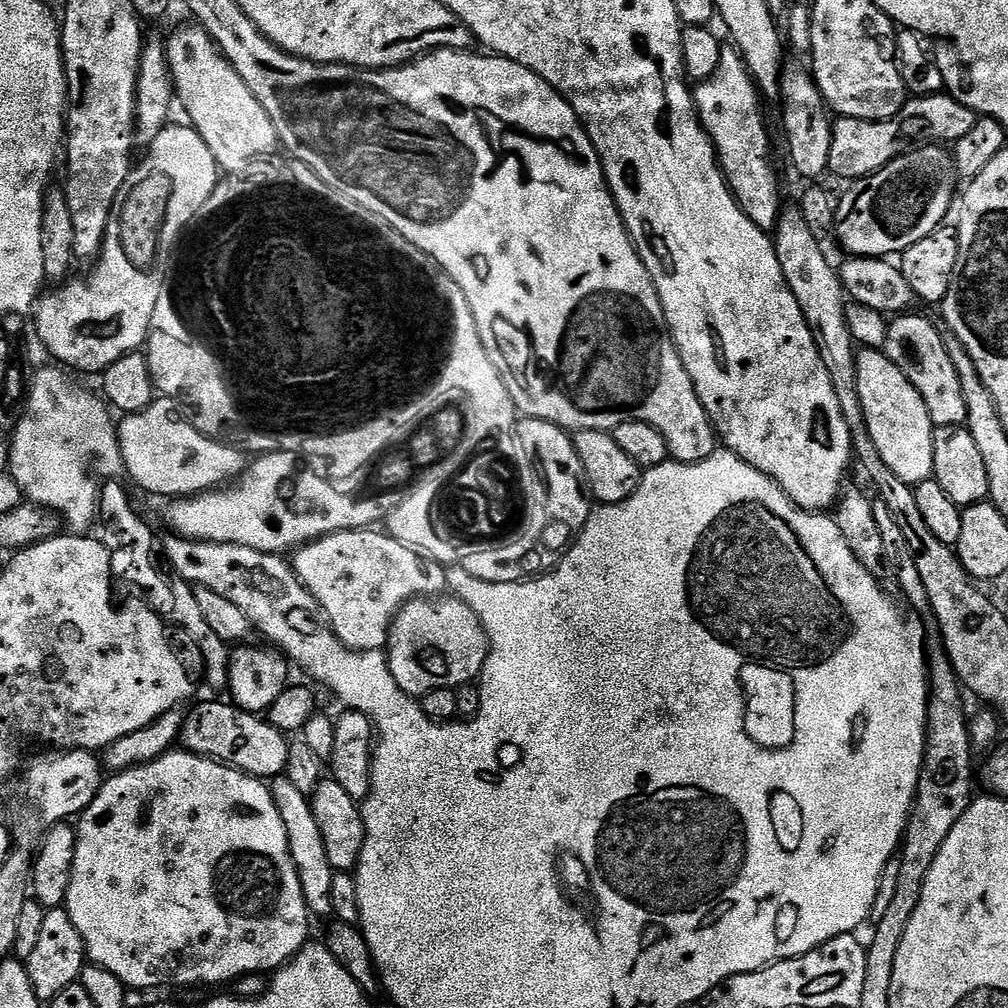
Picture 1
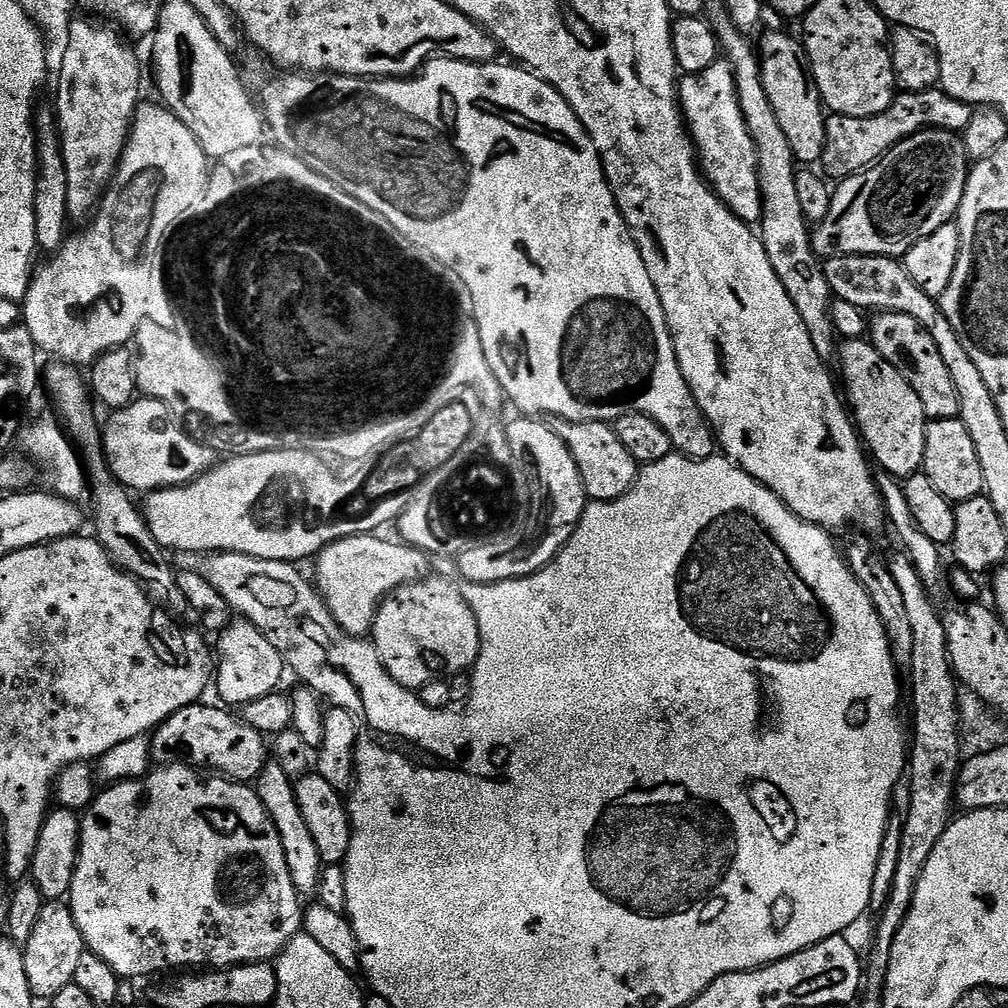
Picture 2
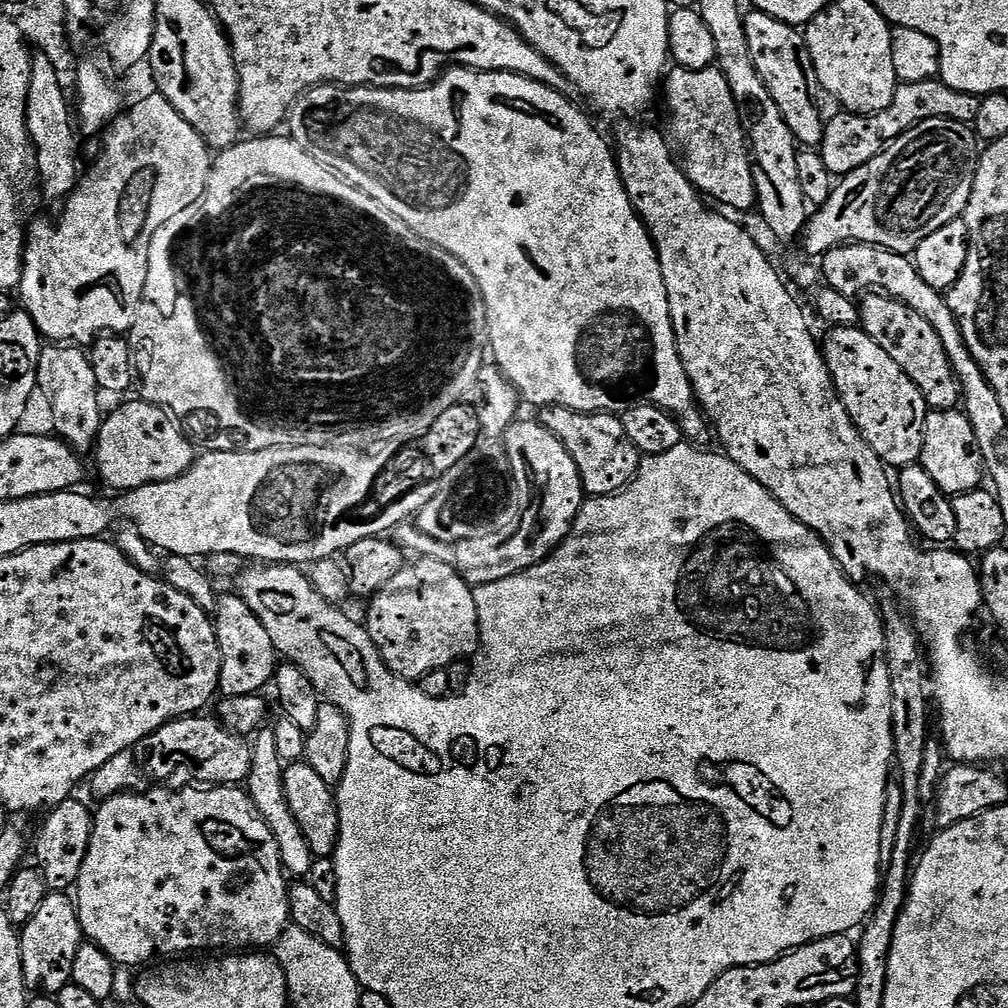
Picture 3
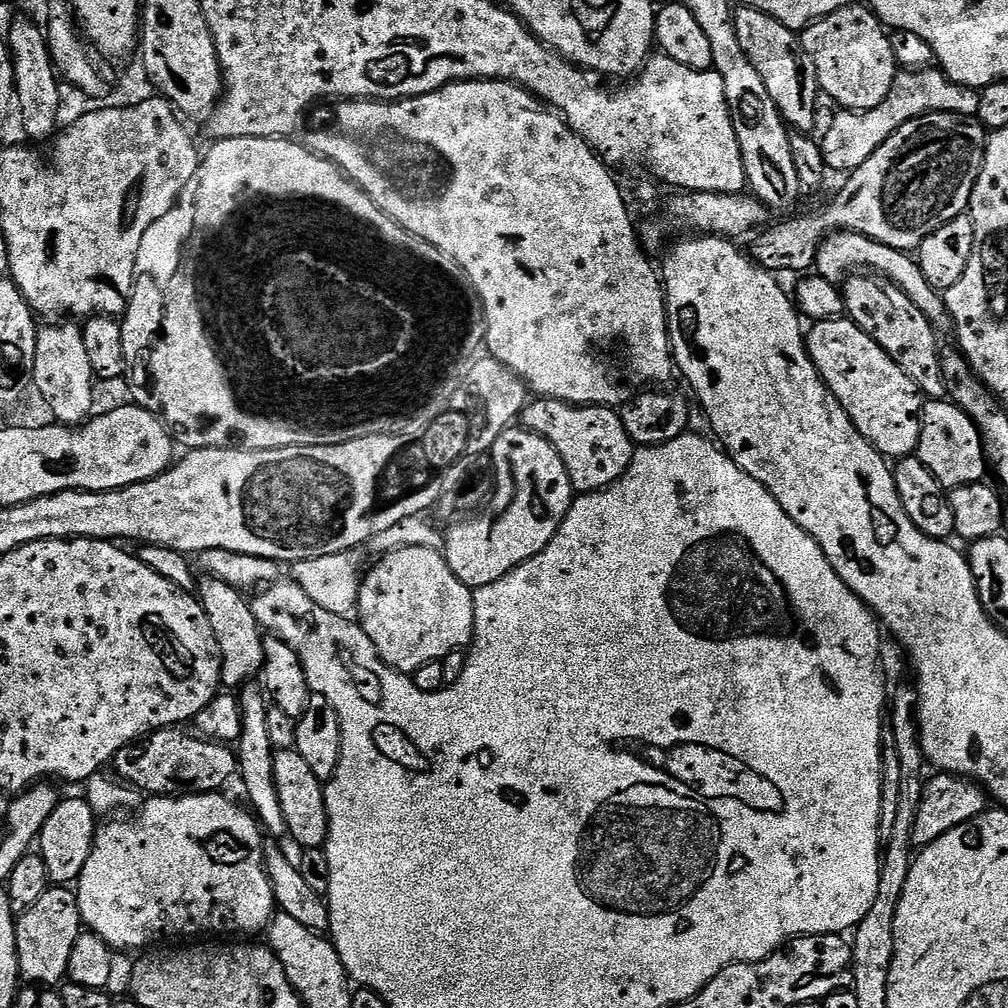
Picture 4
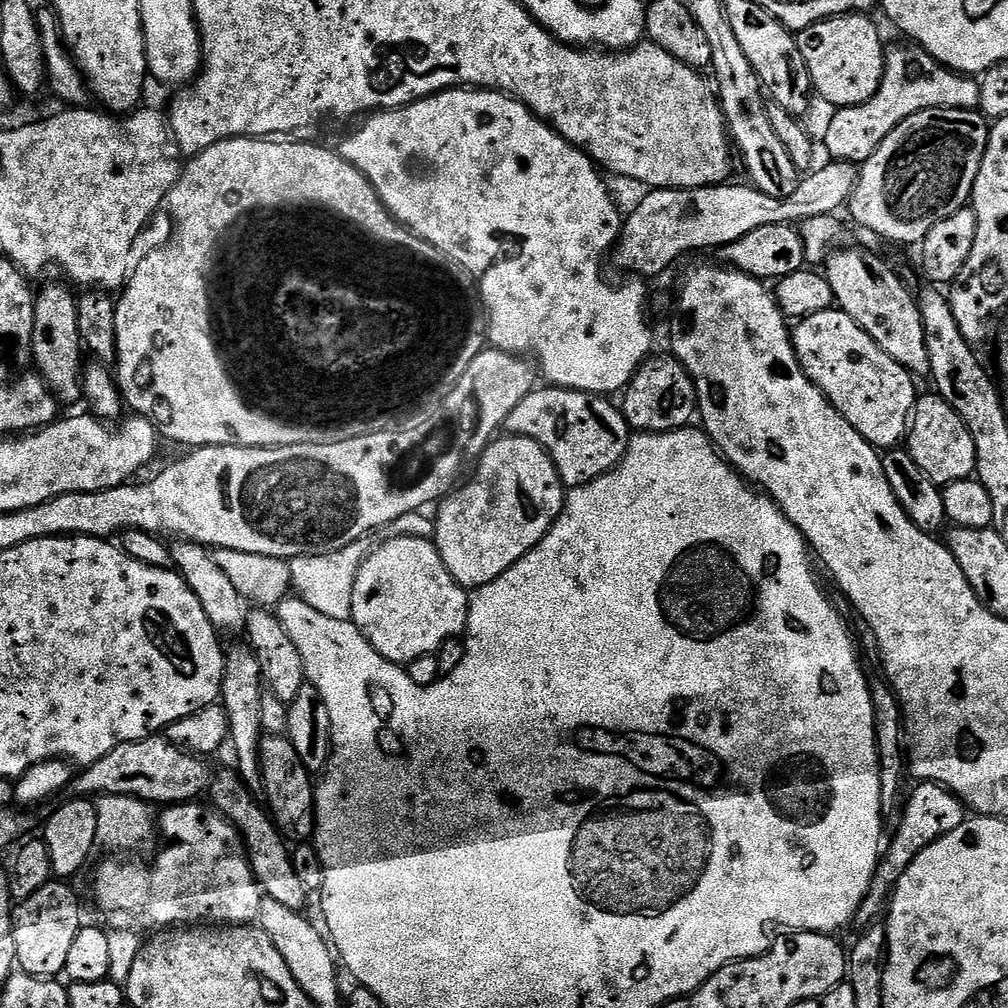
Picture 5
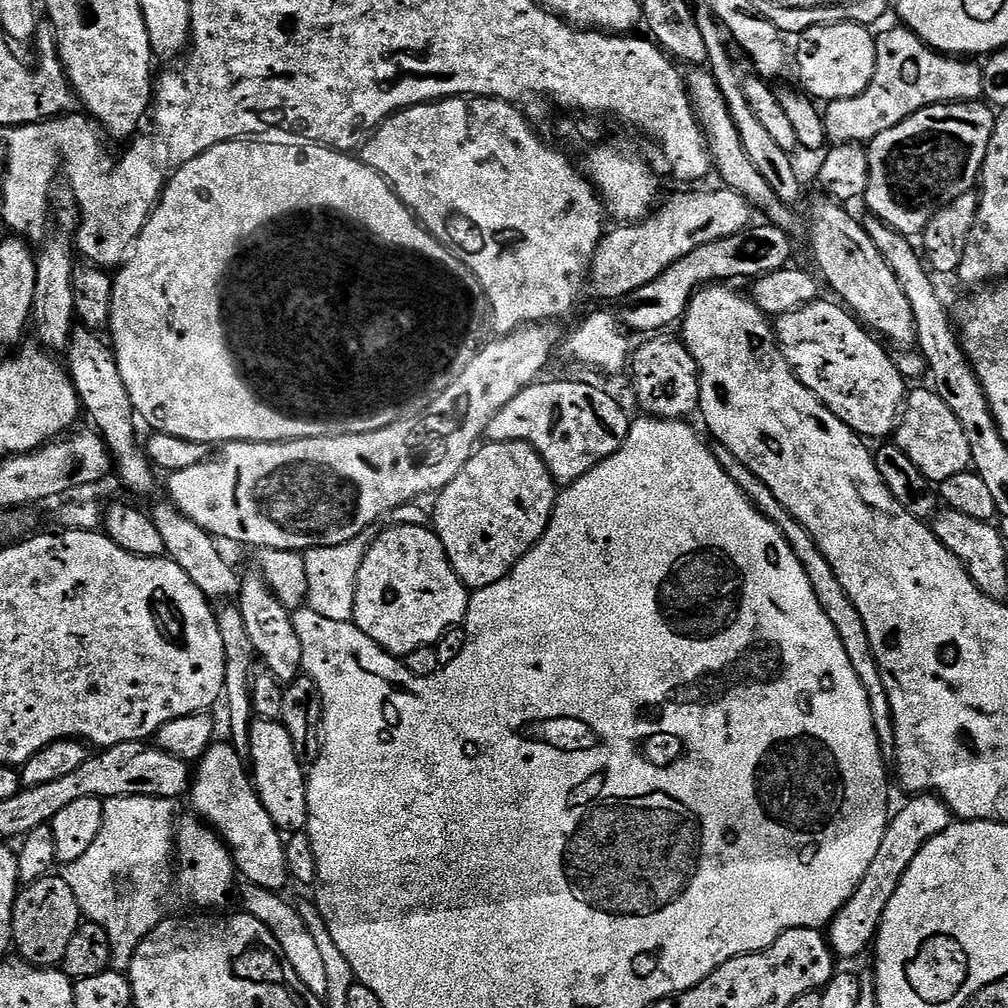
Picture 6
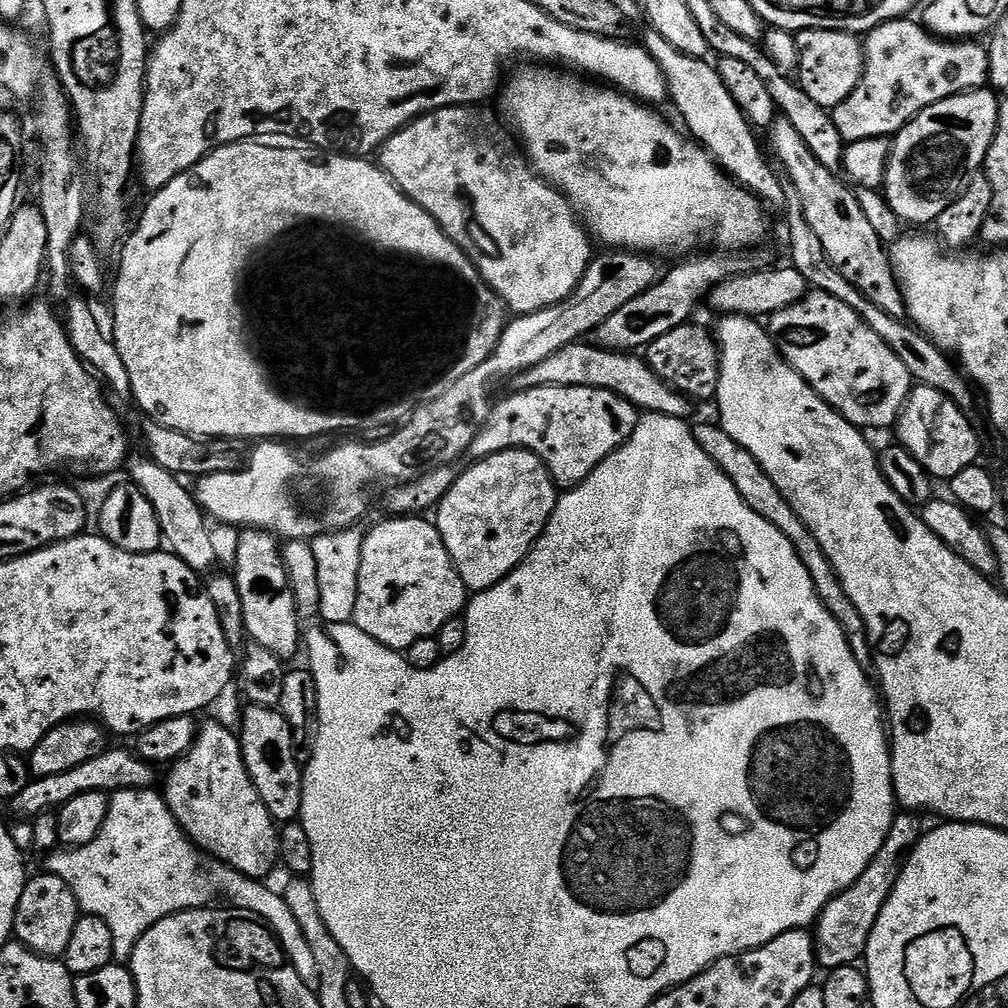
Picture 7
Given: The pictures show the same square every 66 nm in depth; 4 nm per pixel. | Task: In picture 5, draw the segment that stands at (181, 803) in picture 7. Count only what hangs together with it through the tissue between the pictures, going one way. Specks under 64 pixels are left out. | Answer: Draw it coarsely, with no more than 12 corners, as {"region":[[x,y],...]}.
{"region":[[235,771],[211,803],[243,836],[261,893],[304,912],[289,845]]}

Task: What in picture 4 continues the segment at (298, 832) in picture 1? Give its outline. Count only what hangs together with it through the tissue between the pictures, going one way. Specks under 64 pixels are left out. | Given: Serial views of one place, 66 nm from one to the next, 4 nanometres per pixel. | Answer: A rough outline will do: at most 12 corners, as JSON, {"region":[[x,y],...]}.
{"region":[[239,689],[238,780],[269,837],[287,837],[274,782],[269,697]]}

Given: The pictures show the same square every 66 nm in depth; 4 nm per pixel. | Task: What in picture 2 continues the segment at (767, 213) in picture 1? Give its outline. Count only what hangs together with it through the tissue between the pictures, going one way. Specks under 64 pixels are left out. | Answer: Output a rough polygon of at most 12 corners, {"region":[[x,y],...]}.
{"region":[[727,59],[679,81],[702,171],[761,223],[756,143]]}

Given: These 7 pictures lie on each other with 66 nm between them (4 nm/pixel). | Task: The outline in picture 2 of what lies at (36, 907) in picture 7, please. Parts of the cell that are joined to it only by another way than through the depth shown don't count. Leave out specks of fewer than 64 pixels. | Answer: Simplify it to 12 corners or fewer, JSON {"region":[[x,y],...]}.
{"region":[[49,900],[23,945],[33,997],[76,979],[86,950],[67,903]]}

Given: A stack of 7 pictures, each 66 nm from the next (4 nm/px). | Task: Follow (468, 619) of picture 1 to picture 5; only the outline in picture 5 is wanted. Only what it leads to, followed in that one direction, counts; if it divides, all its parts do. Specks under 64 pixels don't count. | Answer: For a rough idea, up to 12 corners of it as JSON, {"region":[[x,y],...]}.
{"region":[[435,543],[361,564],[351,621],[392,664],[439,653],[469,593]]}

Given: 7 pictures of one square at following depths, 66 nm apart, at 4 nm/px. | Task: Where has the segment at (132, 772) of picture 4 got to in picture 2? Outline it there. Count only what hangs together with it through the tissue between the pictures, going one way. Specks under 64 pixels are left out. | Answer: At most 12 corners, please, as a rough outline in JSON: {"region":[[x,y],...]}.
{"region":[[197,702],[151,735],[157,765],[254,782],[269,741],[227,707]]}

